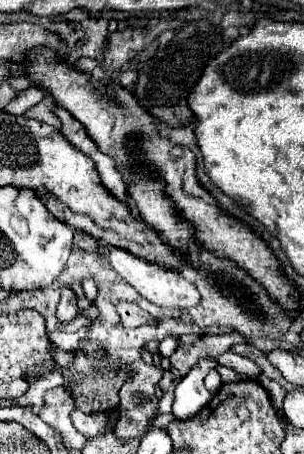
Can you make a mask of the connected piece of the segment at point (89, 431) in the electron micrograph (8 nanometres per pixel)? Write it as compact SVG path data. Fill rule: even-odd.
M74 409L72 411L72 421L74 421L74 427L84 435L84 437L100 437L100 435L106 435L108 431L114 431L114 425L112 425L112 415L110 413L92 413L92 415L86 415L82 413L80 409Z

